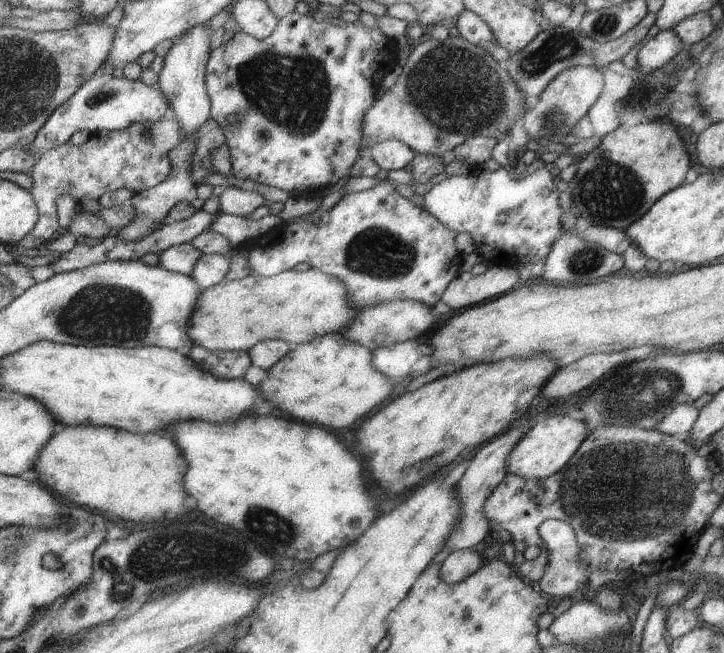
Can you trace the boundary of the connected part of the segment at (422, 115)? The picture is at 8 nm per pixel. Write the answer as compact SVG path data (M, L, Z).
M461 35L445 40L436 40L434 38L428 39L418 44L410 56L402 60L402 73L398 76L396 83L380 99L376 99L375 103L364 114L364 122L362 122L362 138L367 141L367 146L370 148L378 142L384 142L385 140L399 140L404 142L406 146L412 148L420 154L430 156L443 156L446 152L454 150L456 146L460 146L465 140L474 138L476 136L492 136L492 138L504 138L505 135L510 132L510 129L520 118L523 118L525 112L529 108L529 100L524 100L524 94L520 92L520 88L516 86L513 78L510 78L510 74L506 72L505 67L497 61L487 50L464 40Z

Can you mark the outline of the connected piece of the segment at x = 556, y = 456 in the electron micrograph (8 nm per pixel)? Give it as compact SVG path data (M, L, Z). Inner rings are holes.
M567 415L539 416L533 426L528 428L526 434L520 438L520 442L514 446L510 456L506 458L508 460L506 472L520 478L540 480L556 474L580 448L580 444L584 442L587 435L588 428L581 420L572 419Z

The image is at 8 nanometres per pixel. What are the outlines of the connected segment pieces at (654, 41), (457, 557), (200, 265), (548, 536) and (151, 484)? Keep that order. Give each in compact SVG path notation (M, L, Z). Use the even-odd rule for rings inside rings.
M672 29L660 30L652 39L642 43L637 53L641 71L653 72L665 66L680 52L682 40Z
M472 549L455 550L441 564L438 575L444 582L457 583L472 576L486 562L484 557Z
M203 254L202 258L194 266L192 278L198 283L201 290L206 290L206 288L220 283L228 276L230 259L230 254Z
M546 519L538 527L538 532L548 548L549 563L546 567L546 574L542 576L535 586L540 589L544 595L555 596L558 599L577 598L580 591L586 584L591 584L589 574L592 572L588 566L582 564L580 560L580 544L576 540L576 533L570 523L558 519Z
M63 425L44 444L33 470L37 474L38 482L41 481L44 486L50 486L51 490L66 496L73 505L95 508L104 514L114 512L128 522L150 524L162 522L162 518L178 520L188 512L188 494L184 490L184 474L188 470L188 462L174 440L166 434L136 434L114 427L94 425Z

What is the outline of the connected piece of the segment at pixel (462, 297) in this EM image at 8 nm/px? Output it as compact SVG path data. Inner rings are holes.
M494 265L481 275L461 271L448 285L441 300L452 310L462 310L512 291L518 282L518 270L512 266Z

